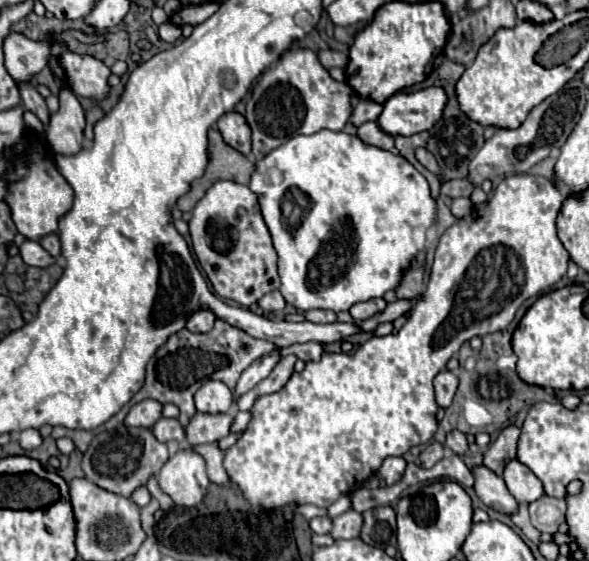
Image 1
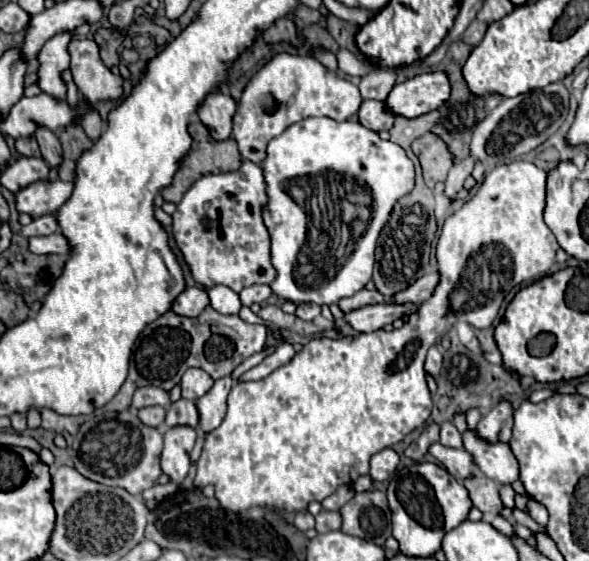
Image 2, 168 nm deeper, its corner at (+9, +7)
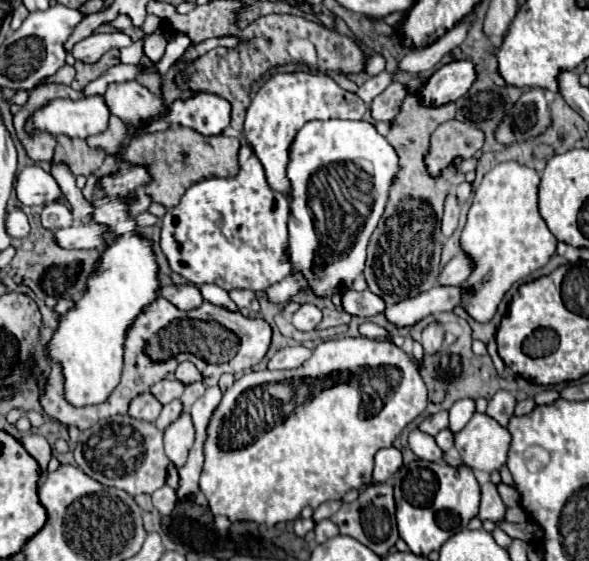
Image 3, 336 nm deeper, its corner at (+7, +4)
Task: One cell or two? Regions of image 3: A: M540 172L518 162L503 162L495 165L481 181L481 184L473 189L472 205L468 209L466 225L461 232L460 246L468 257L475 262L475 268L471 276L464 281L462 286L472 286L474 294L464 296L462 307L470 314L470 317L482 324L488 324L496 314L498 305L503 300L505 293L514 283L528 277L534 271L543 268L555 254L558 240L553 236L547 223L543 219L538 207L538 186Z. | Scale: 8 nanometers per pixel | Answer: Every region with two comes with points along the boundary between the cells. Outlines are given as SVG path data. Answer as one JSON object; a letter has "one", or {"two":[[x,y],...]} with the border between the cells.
{"A":"one"}

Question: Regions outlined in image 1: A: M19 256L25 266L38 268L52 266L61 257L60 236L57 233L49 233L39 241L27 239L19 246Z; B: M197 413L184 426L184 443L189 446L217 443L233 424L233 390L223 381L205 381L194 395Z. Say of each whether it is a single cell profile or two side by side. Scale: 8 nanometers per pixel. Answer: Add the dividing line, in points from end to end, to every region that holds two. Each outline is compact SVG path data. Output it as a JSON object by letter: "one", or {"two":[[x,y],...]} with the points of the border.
{"A":{"two":[[38,242],[48,251],[57,258]]},"B":{"two":[[232,411],[214,412],[197,412]]}}

